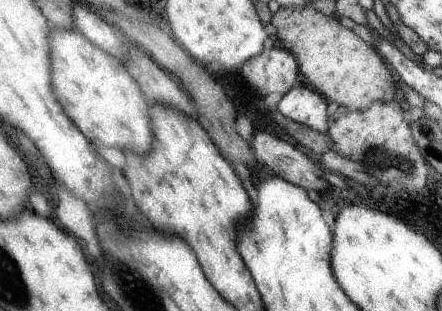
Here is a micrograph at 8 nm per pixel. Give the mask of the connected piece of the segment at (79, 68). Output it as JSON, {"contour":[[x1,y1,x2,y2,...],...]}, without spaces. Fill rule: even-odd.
{"contour":[[53,28,50,41,53,42,51,63,53,67,53,91,67,115,75,125,97,145,125,148,144,154,153,148,153,127,151,127,151,106,141,86,133,78,121,61,106,50,96,46,79,30,73,28]]}

